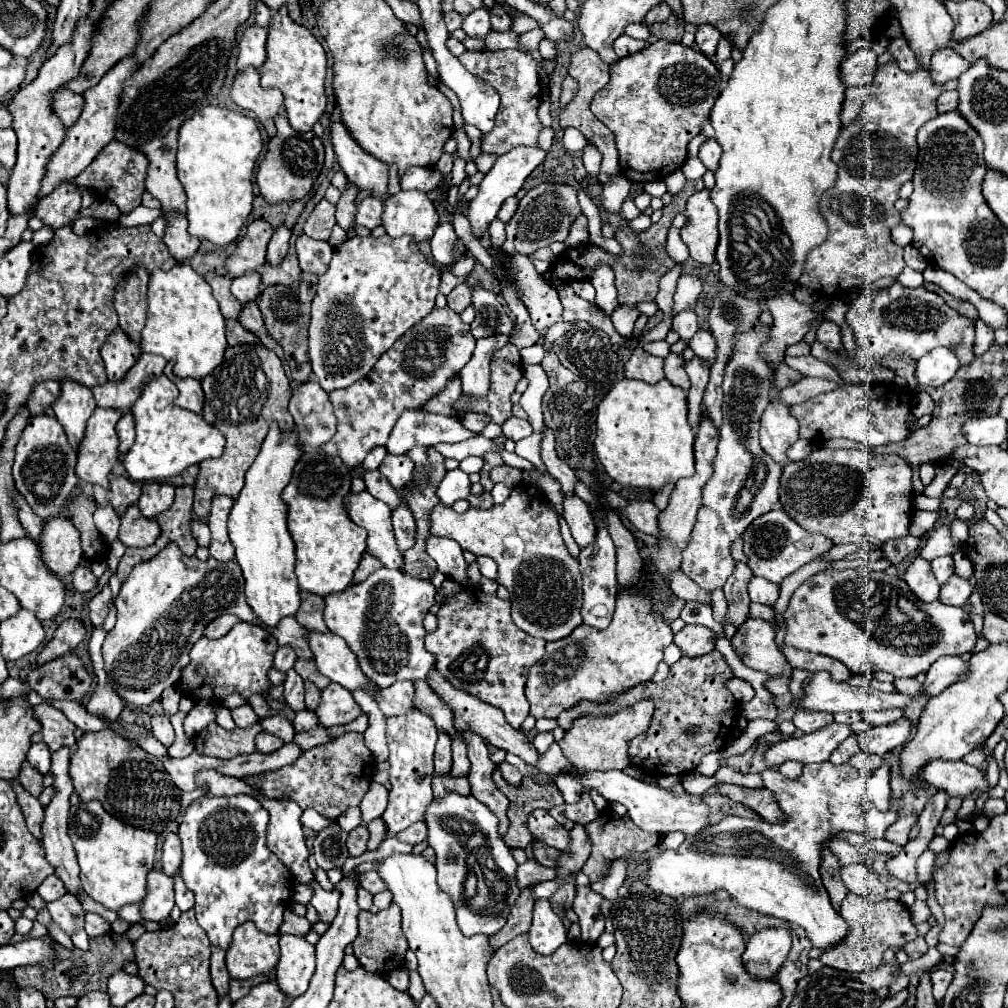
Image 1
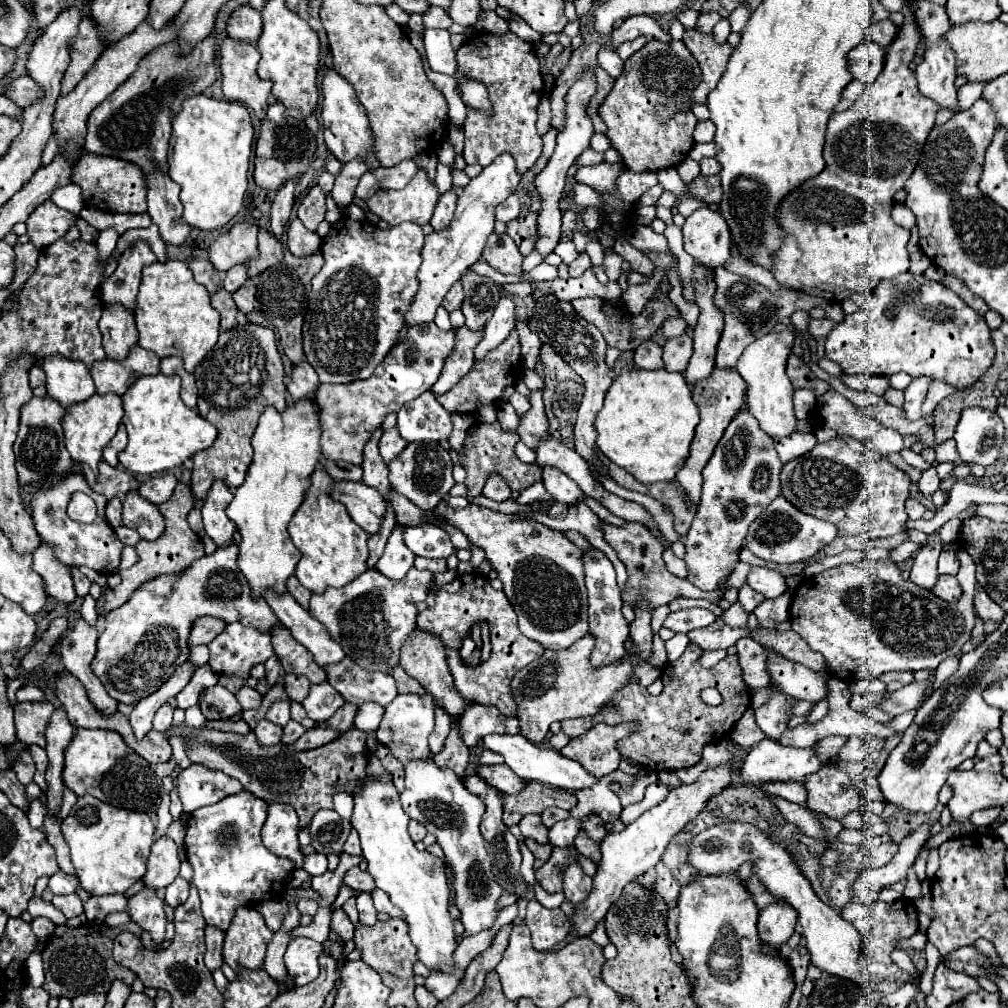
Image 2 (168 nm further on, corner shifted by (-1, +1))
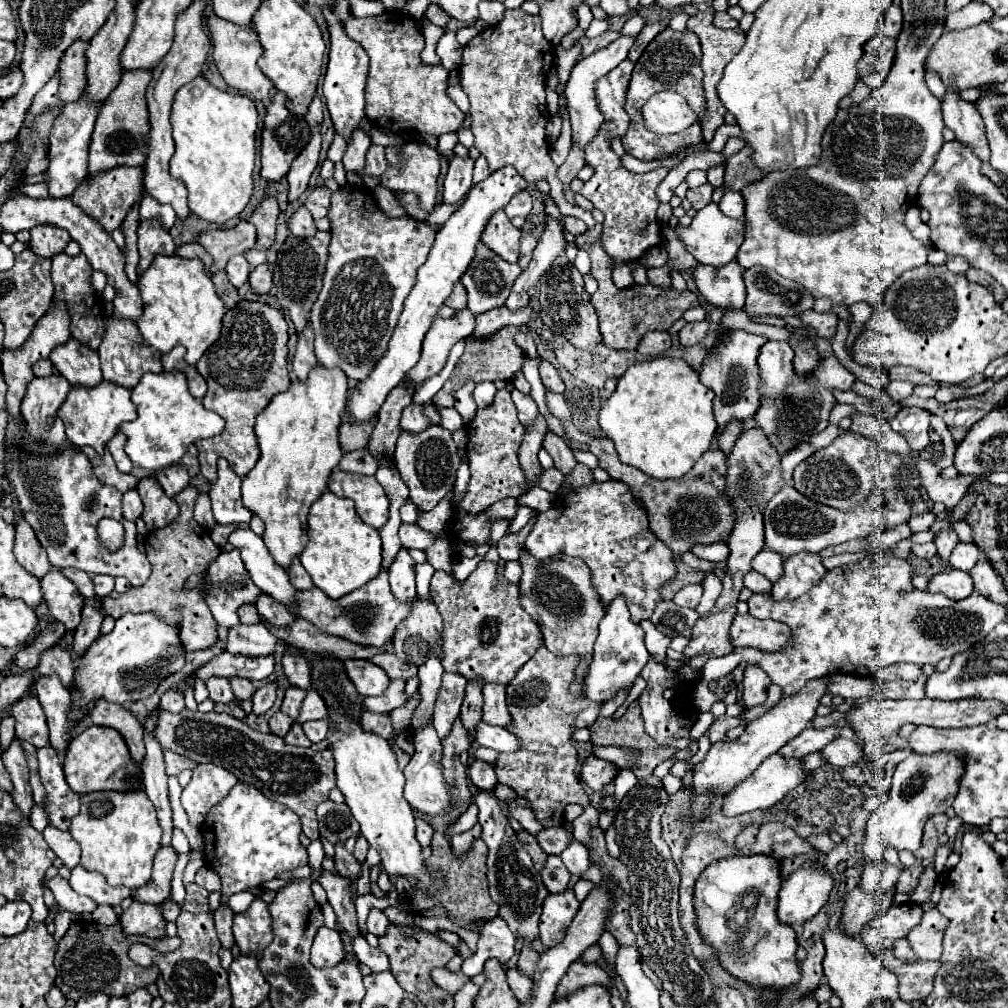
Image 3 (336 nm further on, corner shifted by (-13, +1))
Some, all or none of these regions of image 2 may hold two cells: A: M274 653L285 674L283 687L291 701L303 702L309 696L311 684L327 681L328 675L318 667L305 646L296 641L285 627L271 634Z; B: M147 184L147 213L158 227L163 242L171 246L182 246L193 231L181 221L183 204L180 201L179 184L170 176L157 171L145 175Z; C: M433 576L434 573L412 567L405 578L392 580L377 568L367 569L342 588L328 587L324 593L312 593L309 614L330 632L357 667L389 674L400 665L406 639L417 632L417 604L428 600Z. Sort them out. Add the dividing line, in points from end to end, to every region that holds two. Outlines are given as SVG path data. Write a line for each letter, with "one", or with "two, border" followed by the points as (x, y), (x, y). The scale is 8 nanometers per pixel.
A: two, border (286, 674), (292, 672), (303, 675), (311, 683)
B: one
C: one

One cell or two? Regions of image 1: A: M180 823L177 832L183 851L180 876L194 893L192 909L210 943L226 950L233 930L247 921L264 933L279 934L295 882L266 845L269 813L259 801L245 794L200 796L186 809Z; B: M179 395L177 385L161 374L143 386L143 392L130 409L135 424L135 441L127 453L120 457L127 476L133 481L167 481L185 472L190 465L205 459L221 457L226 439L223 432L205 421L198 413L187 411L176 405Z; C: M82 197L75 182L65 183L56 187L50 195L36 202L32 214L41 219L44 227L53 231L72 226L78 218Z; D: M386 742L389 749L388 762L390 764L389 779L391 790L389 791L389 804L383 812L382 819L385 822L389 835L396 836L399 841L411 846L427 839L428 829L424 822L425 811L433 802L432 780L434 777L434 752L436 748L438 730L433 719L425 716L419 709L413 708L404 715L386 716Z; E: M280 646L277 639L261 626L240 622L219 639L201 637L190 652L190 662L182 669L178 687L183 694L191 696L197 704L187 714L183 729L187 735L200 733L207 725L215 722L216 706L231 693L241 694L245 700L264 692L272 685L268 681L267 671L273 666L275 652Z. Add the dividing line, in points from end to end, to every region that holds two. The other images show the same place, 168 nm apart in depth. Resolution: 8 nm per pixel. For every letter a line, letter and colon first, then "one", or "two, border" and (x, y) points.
A: one
B: one
C: one
D: two, border (423, 821), (417, 820), (395, 835)
E: one

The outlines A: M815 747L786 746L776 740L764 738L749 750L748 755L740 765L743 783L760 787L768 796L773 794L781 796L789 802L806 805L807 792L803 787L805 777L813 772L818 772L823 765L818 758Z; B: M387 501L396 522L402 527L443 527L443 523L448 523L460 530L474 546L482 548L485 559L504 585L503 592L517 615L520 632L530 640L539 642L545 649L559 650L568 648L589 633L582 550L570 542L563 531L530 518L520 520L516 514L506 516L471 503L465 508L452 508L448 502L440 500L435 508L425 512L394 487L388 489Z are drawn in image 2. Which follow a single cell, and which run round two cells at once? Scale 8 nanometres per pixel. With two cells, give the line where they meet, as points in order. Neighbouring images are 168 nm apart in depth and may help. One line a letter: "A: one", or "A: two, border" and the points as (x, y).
A: two, border (802, 783), (797, 780), (776, 780), (765, 782), (758, 786)
B: one

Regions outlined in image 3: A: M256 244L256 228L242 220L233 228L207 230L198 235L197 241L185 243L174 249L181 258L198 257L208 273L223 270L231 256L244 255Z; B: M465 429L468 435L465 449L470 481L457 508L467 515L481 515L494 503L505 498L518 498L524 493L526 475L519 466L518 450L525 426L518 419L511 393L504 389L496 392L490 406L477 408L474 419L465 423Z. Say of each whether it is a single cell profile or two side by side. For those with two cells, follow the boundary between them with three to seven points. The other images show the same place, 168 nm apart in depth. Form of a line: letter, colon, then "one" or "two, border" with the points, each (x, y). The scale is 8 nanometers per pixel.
A: two, border (198, 241), (212, 259), (208, 269)
B: one

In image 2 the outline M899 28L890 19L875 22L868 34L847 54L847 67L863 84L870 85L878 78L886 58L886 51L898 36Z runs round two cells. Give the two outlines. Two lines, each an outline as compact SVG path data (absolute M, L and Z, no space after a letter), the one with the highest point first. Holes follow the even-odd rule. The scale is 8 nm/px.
M890 19L875 22L869 27L868 35L875 44L887 50L898 36L899 28Z
M867 34L847 54L847 67L854 79L867 85L875 82L884 69L886 51L879 47L879 44L875 44Z

